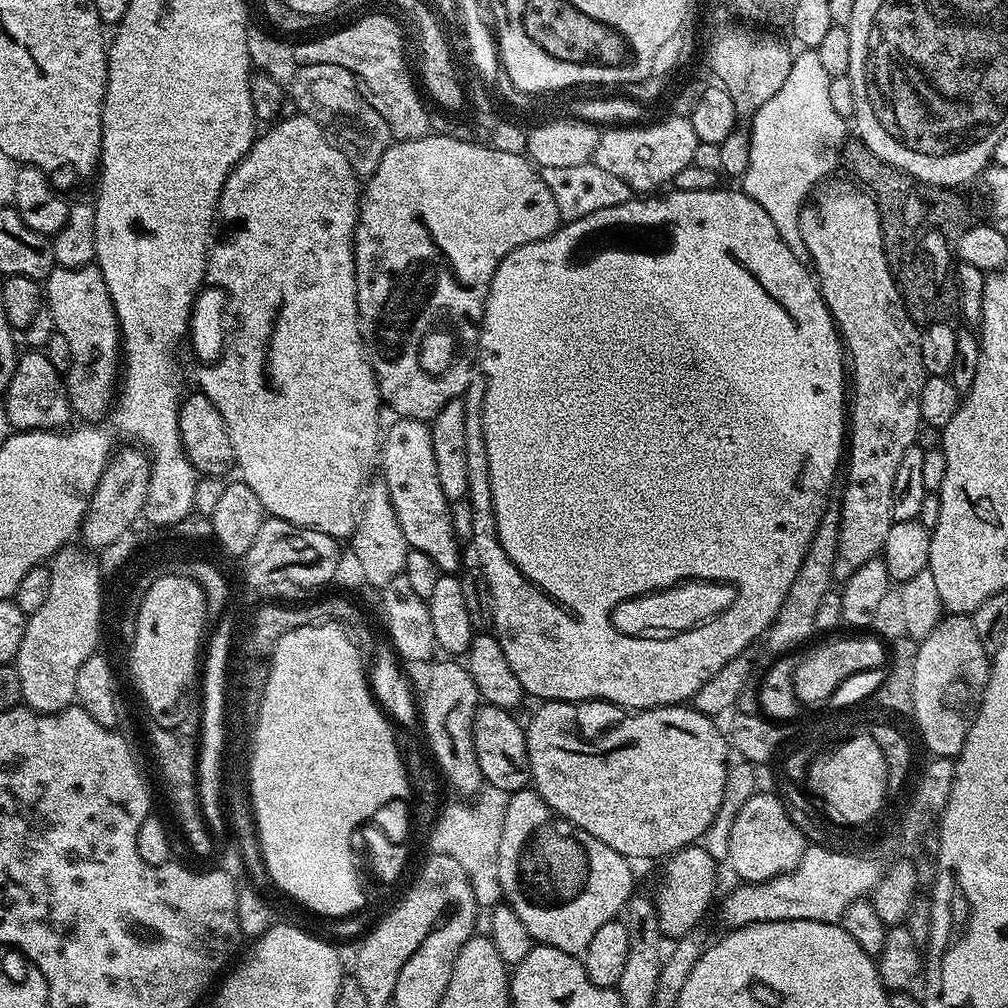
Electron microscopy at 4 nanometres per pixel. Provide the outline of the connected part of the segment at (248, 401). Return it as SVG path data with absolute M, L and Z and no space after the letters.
M293 115L289 120L281 119L273 123L269 127L273 128L265 136L263 133L257 139L250 151L244 155L244 159L232 169L220 195L220 201L224 203L225 216L236 220L242 225L242 229L233 236L233 240L228 241L228 244L216 249L215 256L208 263L208 269L211 271L212 280L224 285L228 288L228 292L232 292L232 300L236 300L236 308L240 308L242 330L240 336L236 336L236 348L228 352L228 360L224 360L224 364L219 364L217 368L208 368L198 388L206 398L210 398L210 402L214 402L218 414L222 414L222 422L228 425L230 446L234 450L236 459L235 467L238 472L240 468L239 479L246 486L250 486L254 494L258 494L258 502L262 502L265 513L269 517L285 520L294 526L318 530L340 542L343 541L343 536L344 539L351 537L356 530L358 501L369 483L368 475L371 474L372 467L374 469L377 467L378 449L382 443L380 387L360 333L360 315L356 297L354 246L356 245L356 218L360 215L362 192L350 164L339 149L327 140L327 134L319 121L306 115Z

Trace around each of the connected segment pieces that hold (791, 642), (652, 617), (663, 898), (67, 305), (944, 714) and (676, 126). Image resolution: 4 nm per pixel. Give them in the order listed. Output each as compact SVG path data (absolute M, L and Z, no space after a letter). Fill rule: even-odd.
M829 503L827 510L822 514L818 522L818 530L814 530L814 538L806 550L806 558L802 558L798 578L790 585L790 594L782 602L774 622L759 641L758 648L768 655L768 658L779 658L791 653L792 648L807 642L816 632L814 617L818 611L818 605L827 592L833 591L832 575L837 575L838 569L834 566L834 558L838 554L838 530L840 529L839 503Z
M681 581L674 587L657 589L646 595L626 599L612 608L612 625L627 636L653 632L675 634L713 620L733 604L736 590L727 581Z
M689 846L672 853L663 861L664 873L660 876L660 885L654 891L658 922L661 933L675 942L701 923L700 919L708 912L712 904L712 895L716 892L716 868L718 862L703 846Z
M95 263L86 265L85 268L53 267L42 287L46 297L46 311L54 318L56 331L66 338L70 345L72 361L66 373L66 387L68 401L72 404L73 413L84 422L100 422L109 415L114 401L118 395L118 377L122 372L122 337L120 323L114 310L114 302L110 298L110 290L104 281Z
M945 615L940 625L919 641L911 715L916 716L916 728L933 757L960 755L988 684L989 667L990 658L986 650L982 650L982 642L978 642L978 634L967 615Z
M675 115L669 119L649 128L612 126L601 131L594 162L602 166L602 170L622 178L636 194L652 194L671 185L674 174L692 163L698 141L691 119Z

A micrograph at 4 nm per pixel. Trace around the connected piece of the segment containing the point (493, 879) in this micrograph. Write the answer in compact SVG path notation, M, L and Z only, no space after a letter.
M485 787L474 799L472 804L468 802L452 802L446 805L435 824L428 842L433 855L450 856L467 872L474 890L477 905L485 910L491 910L503 899L501 883L498 878L498 847L502 838L502 826L505 825L506 806L509 793L499 791L497 788Z

